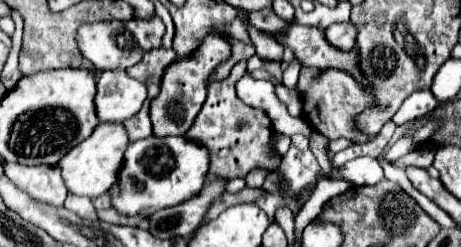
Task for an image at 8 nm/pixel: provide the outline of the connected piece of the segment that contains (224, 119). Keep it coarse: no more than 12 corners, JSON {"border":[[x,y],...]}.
{"border":[[246,60],[208,98],[186,138],[208,148],[210,174],[276,170],[272,122],[236,96]]}

